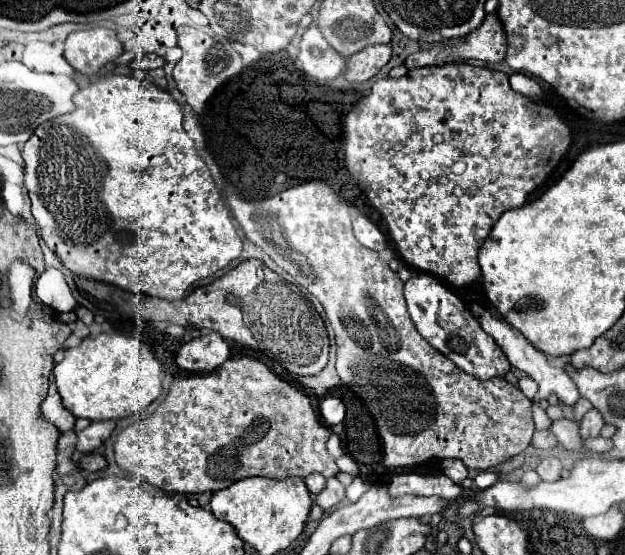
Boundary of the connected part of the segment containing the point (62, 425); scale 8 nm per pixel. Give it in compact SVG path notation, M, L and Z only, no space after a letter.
M59 393L47 395L47 399L45 399L43 405L41 405L41 411L43 411L45 419L51 421L61 433L73 429L73 425L75 425L75 417L63 407Z

